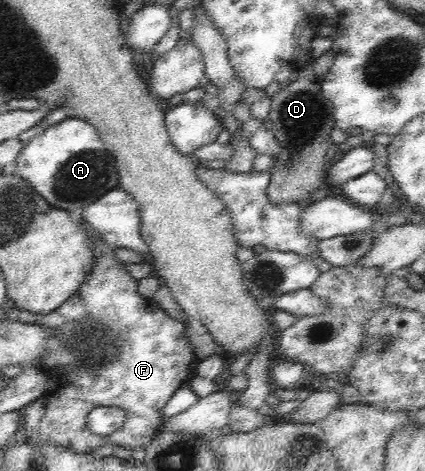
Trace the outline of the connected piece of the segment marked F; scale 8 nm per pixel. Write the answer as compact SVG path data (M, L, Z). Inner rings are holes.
M92 228L89 229L89 235L93 237L93 253L95 253L95 264L92 272L87 276L87 279L83 281L83 284L73 292L71 298L67 298L59 308L55 309L49 314L38 315L35 323L47 329L47 342L45 342L45 360L39 367L45 375L47 375L46 391L43 396L45 397L45 414L43 418L39 420L39 424L35 426L35 437L39 437L44 443L55 445L57 448L67 448L69 451L89 453L91 450L99 448L106 444L111 446L123 446L127 449L139 449L146 448L146 445L153 438L153 435L157 433L157 430L163 425L165 418L162 415L162 408L166 402L173 396L173 393L179 386L185 384L193 377L193 372L198 367L199 358L194 353L194 349L191 348L187 337L185 336L184 323L180 320L171 318L167 313L158 311L154 301L147 298L143 298L138 293L138 280L131 277L131 274L127 271L127 268L123 265L123 262L119 261L116 257L114 249L111 248L106 242L100 238L97 232L94 232ZM100 406L112 406L121 407L126 411L126 419L121 428L114 430L110 435L96 435L90 431L87 426L88 414L97 407Z

